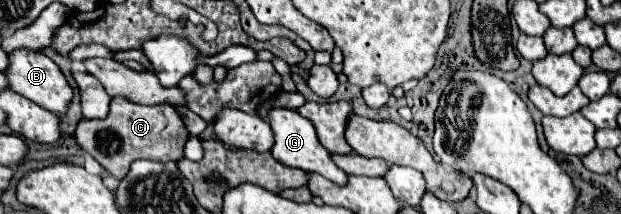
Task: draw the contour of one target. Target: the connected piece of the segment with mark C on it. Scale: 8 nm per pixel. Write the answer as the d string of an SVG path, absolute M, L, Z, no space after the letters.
M112 98L110 114L104 120L80 120L74 138L92 158L96 158L106 172L124 178L132 160L146 158L154 162L178 162L184 158L184 144L190 134L170 104L140 106L124 98Z

